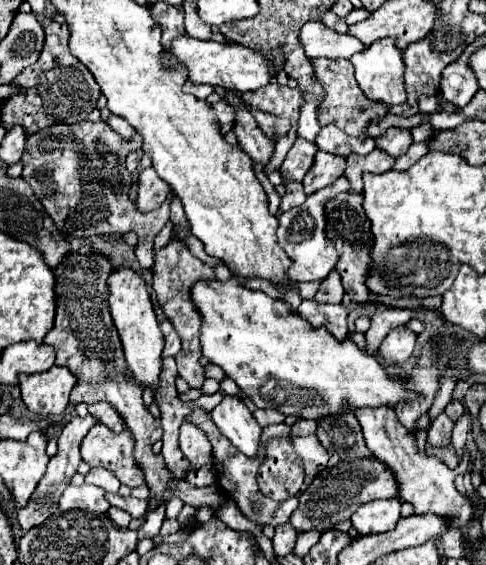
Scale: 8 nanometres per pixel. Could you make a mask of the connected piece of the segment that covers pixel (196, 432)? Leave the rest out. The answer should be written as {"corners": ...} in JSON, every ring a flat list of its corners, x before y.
{"corners":[[182,422,180,450,188,458,188,472,196,472,200,466,212,460,212,446,206,440,206,434,190,422]]}

